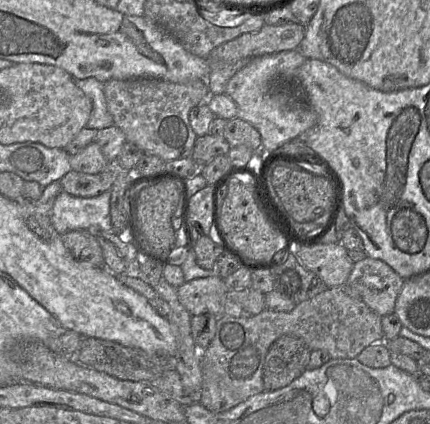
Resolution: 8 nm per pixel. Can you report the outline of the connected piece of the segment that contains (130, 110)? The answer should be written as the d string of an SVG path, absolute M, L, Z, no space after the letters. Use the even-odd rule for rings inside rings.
M209 75L186 83L154 77L113 79L104 83L104 95L114 125L123 131L126 141L166 162L191 155L197 136L190 126L189 112L210 96Z

